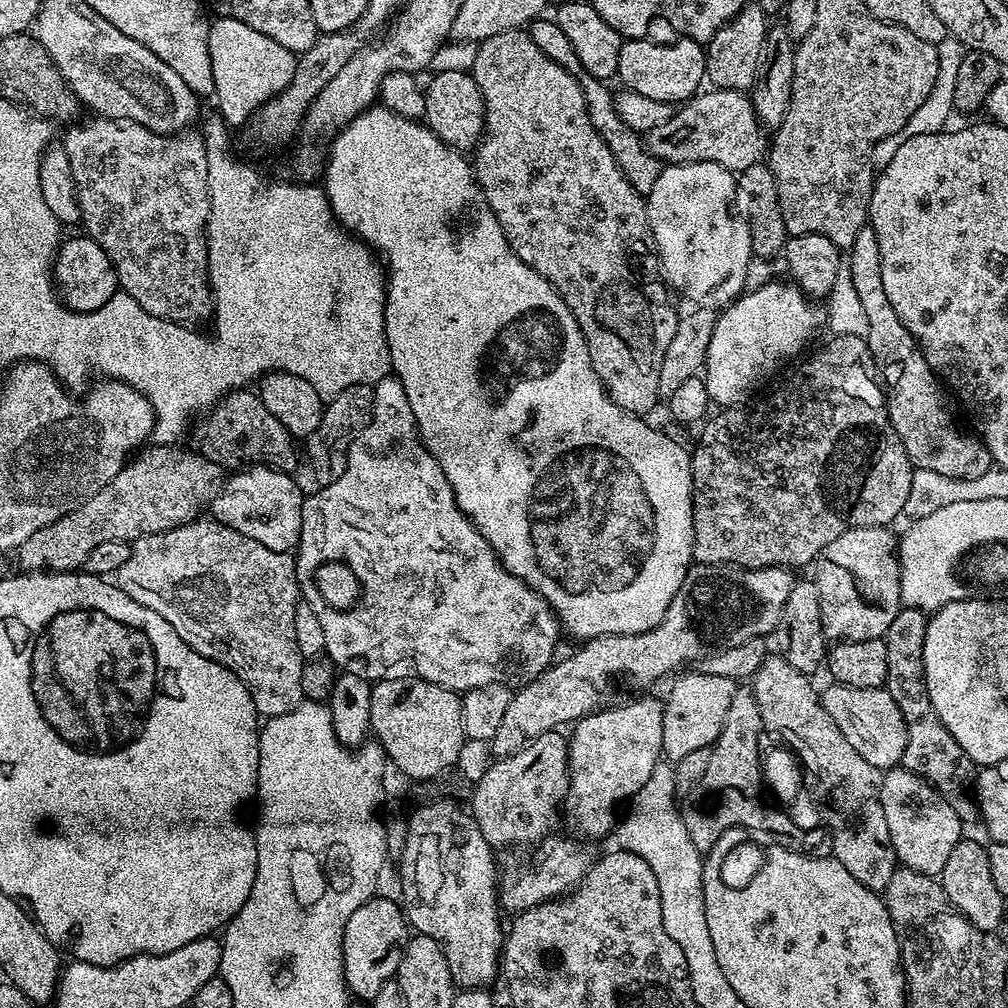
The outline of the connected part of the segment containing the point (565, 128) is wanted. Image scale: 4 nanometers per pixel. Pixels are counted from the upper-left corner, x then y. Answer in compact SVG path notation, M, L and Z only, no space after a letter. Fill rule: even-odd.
M513 30L510 32L499 32L490 38L479 41L476 57L472 60L470 71L478 90L484 99L484 135L474 149L474 171L476 181L484 192L486 202L498 218L502 230L508 239L508 245L530 266L530 270L538 270L550 286L566 302L570 314L578 322L582 334L586 338L586 346L590 354L590 362L594 366L594 374L604 383L604 389L608 396L622 410L637 414L648 414L655 406L656 400L661 399L658 390L658 370L662 370L662 358L666 358L666 350L670 347L670 338L674 338L674 330L678 319L678 311L672 305L669 289L662 279L660 270L660 257L656 255L656 246L652 242L652 231L648 225L648 205L645 197L626 182L622 170L618 170L618 162L614 162L614 154L610 154L610 146L602 142L598 130L594 130L594 122L590 122L590 114L586 110L586 98L582 94L582 86L579 79L569 69L563 68L556 60L546 58L538 46L534 46L532 39L528 37L527 31Z

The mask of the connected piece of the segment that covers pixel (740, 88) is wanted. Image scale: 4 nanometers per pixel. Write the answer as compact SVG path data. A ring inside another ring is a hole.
M754 2L745 3L743 10L734 14L730 22L714 34L706 45L704 54L704 75L713 89L729 88L735 92L747 93L756 81L758 66L764 49L764 39L768 36L770 16Z

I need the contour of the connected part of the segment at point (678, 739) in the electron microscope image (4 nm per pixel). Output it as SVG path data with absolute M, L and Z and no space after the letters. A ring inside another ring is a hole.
M688 670L680 675L675 677L677 680L666 695L662 718L663 755L672 762L681 760L690 750L711 748L716 743L738 687L737 681L718 678L718 674L706 674L703 670Z

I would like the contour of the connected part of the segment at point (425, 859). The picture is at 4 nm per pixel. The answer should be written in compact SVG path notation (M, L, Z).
M436 800L433 804L424 804L416 813L408 816L408 833L406 834L406 846L402 850L398 867L400 867L400 892L404 895L402 899L402 907L408 923L419 935L426 938L434 938L434 942L438 942L442 946L442 954L446 954L446 966L450 966L450 974L452 982L457 989L466 988L488 988L491 980L497 979L498 973L501 971L500 958L502 955L502 924L500 928L500 916L502 910L498 901L498 879L496 880L496 860L494 850L486 842L486 838L482 838L482 830L478 830L476 821L472 819L467 811L464 812L452 800Z

